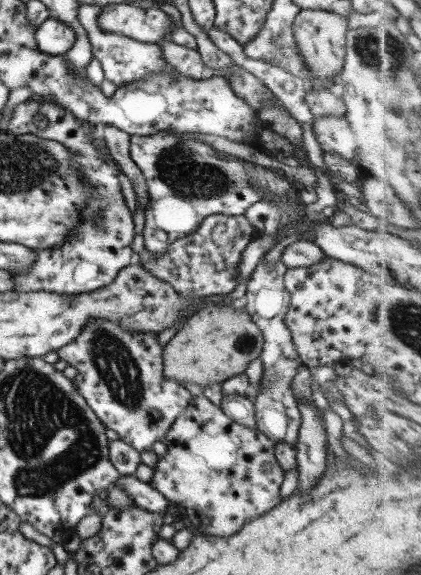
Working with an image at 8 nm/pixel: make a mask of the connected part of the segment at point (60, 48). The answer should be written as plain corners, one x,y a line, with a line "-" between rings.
49,17
36,28
34,39
42,52
64,56
74,46
76,33
66,23

